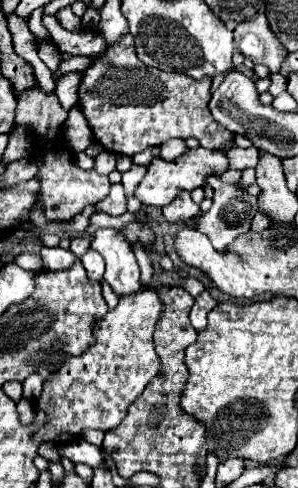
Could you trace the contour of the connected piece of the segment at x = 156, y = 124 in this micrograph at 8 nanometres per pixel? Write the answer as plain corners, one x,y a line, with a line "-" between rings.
130,34
122,36
118,42
108,44
104,56
92,58
90,68
82,74
80,86
78,86
78,106
88,120
88,126
94,134
94,140
114,152
114,154
136,154
150,146
160,146
170,138
196,138
202,148
208,150
222,150
226,142
234,140
234,134
228,132
224,126
220,126
210,110
208,100
212,96
212,78
204,76
202,80
194,80
190,76
184,76
182,72
156,72
156,68
144,66
134,50
134,40

